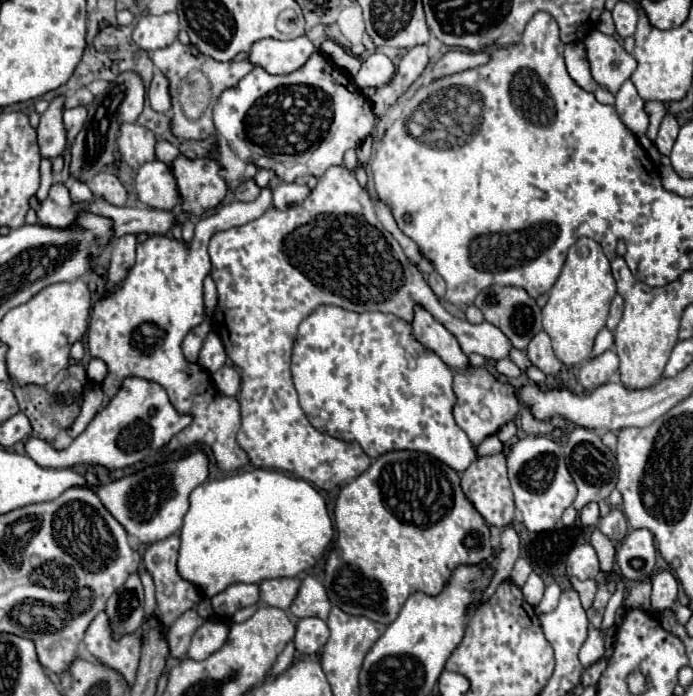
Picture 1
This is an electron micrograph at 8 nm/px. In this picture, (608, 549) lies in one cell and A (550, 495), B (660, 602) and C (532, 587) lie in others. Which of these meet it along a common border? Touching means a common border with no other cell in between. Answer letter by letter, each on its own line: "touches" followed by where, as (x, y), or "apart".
A: apart
B: apart
C: apart

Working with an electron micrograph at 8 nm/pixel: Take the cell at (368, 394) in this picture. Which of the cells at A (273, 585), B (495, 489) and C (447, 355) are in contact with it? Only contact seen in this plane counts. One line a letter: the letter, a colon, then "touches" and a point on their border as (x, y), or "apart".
A: apart
B: touches (469, 464)
C: touches (429, 350)

